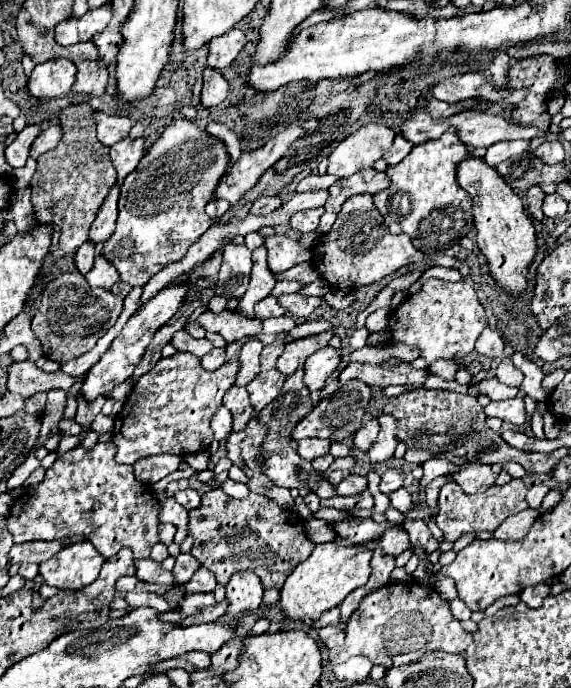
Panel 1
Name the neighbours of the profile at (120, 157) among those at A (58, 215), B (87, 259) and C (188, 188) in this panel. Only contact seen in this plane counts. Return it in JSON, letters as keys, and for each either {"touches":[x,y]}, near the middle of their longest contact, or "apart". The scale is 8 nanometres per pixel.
{"A":{"touches":[112,164]},"B":"apart","C":{"touches":[135,167]}}

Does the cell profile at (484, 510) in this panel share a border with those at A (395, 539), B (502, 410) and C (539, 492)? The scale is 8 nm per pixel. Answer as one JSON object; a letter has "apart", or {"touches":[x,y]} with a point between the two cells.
{"A":"apart","B":"apart","C":{"touches":[525,497]}}

